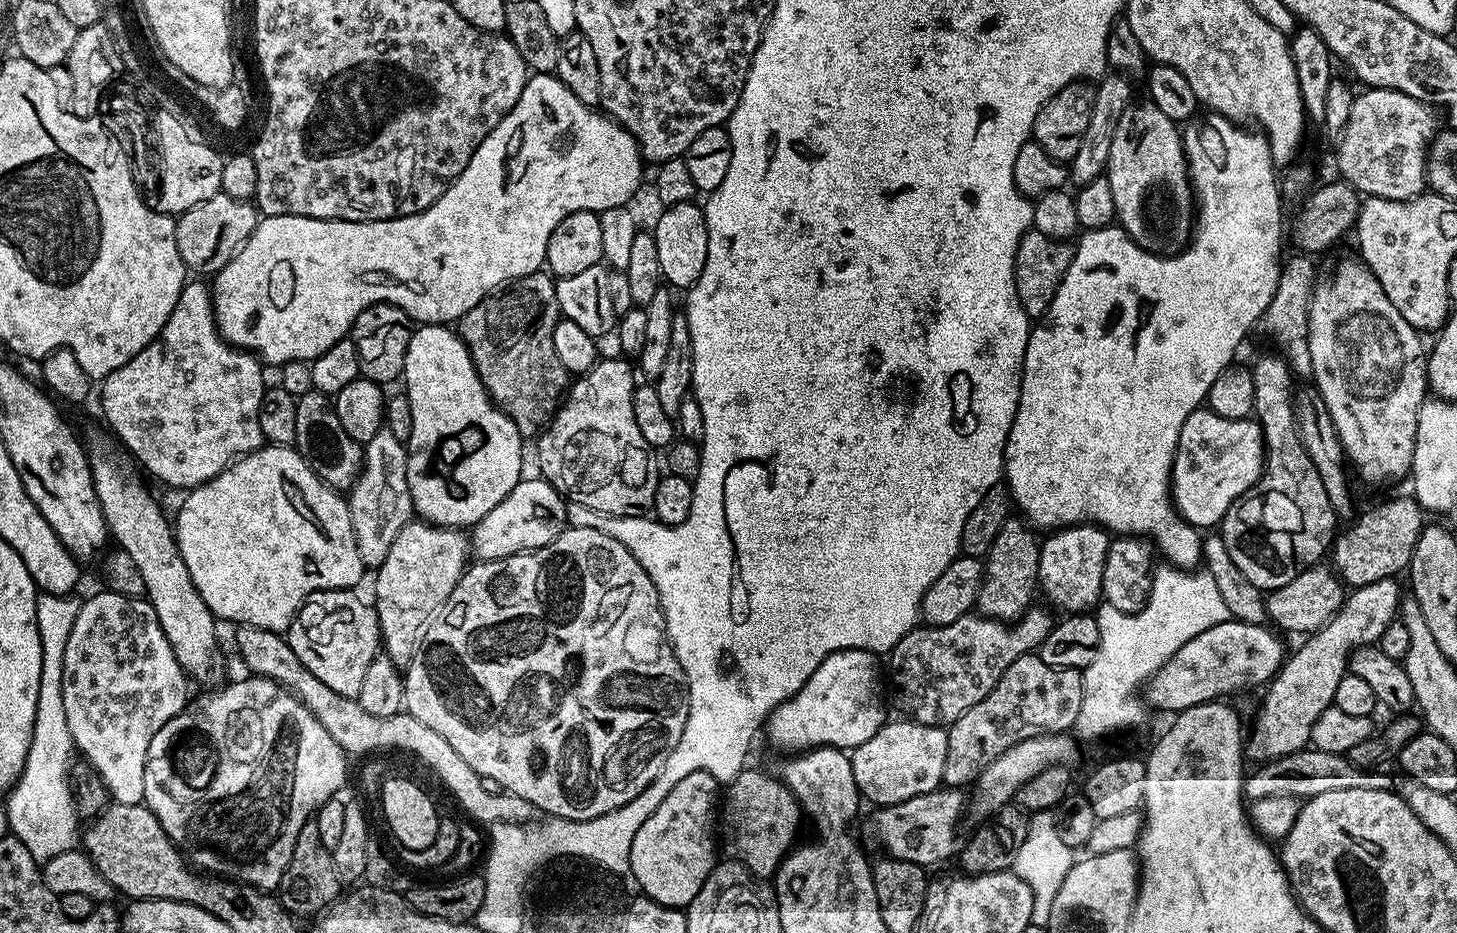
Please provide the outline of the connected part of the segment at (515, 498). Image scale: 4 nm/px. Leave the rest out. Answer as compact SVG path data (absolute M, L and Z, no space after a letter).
M522 478L519 480L514 486L514 490L510 490L508 497L502 502L498 502L498 506L494 506L494 510L490 510L490 514L486 514L471 529L470 552L477 561L501 560L519 552L532 552L536 548L554 542L554 538L558 538L558 534L564 531L566 521L570 516L569 509L564 509L564 504L566 505L565 497L561 496L554 485L548 483L547 480L543 478L535 479Z

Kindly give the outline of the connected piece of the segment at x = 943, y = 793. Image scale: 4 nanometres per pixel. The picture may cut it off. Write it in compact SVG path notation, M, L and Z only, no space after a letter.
M941 786L935 792L915 796L901 804L877 807L876 836L887 855L931 866L939 860L948 860L951 856L953 859L957 855L956 827L960 824L964 808L966 812L966 796L963 791Z

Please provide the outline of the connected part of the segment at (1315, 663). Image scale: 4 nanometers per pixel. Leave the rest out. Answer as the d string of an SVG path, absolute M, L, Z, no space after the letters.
M1395 579L1370 582L1361 588L1351 589L1345 595L1344 605L1321 628L1307 637L1296 653L1289 655L1280 665L1280 671L1267 685L1268 693L1260 704L1252 737L1246 740L1249 761L1276 760L1286 754L1309 747L1312 727L1322 710L1333 707L1334 690L1348 672L1348 658L1355 648L1372 646L1379 641L1382 630L1397 619L1402 591Z

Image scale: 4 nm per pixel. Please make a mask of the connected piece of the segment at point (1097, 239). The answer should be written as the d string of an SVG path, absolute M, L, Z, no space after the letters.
M1197 115L1182 128L1184 154L1188 157L1188 178L1194 189L1194 227L1190 243L1179 254L1148 252L1135 244L1119 226L1093 228L1079 237L1080 245L1075 245L1070 270L1066 270L1066 278L1062 286L1058 286L1058 294L1054 294L1050 310L1028 334L1018 410L1014 414L1008 445L1004 451L1003 475L1006 484L1008 480L1006 488L1010 493L1011 503L1015 507L1017 504L1021 508L1019 511L1037 529L1055 530L1069 524L1091 522L1116 534L1151 538L1159 555L1161 552L1169 565L1187 570L1195 569L1201 563L1202 536L1181 518L1172 503L1172 463L1176 457L1178 434L1182 434L1182 422L1186 422L1192 411L1207 401L1210 386L1214 386L1214 378L1218 378L1218 374L1222 374L1222 370L1237 359L1236 351L1239 350L1240 343L1247 338L1251 328L1253 330L1257 327L1260 316L1274 298L1278 275L1276 255L1280 252L1280 204L1282 205L1278 168L1272 162L1267 136L1259 130L1247 132L1244 129L1247 127L1227 120L1224 116L1204 115L1208 116Z

